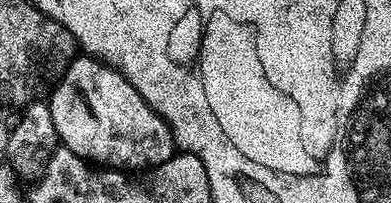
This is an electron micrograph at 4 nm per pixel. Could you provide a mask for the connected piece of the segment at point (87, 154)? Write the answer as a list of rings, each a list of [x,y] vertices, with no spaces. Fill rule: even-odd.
[[[75,57],[48,95],[47,103],[51,120],[55,120],[58,143],[75,152],[75,156],[85,159],[86,163],[126,172],[145,172],[161,166],[175,153],[173,133],[165,119],[151,109],[143,96],[139,96],[137,89],[121,75],[120,70],[96,58]]]

